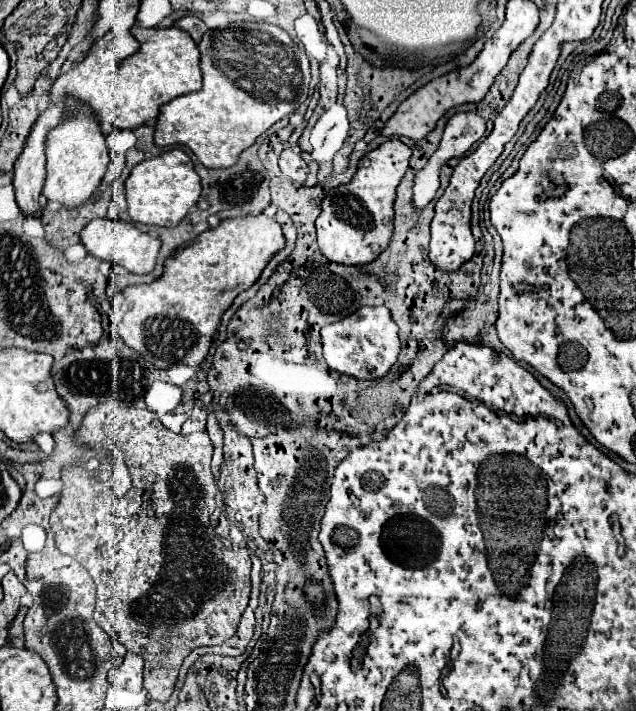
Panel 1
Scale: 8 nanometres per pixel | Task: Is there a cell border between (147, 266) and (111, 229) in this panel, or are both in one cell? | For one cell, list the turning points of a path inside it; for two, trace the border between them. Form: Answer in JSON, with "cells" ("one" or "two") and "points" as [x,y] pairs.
{"cells":"one","points":[[123,246]]}

